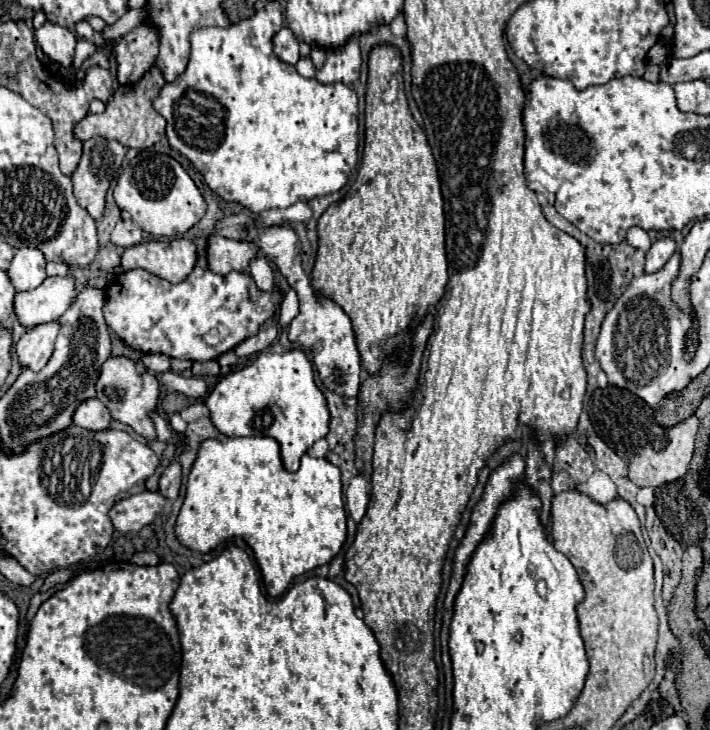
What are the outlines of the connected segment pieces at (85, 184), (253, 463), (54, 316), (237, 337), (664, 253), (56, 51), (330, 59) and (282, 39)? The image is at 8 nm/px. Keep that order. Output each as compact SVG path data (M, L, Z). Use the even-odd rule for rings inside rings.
M90 138L90 140L84 142L84 154L82 154L82 160L80 160L78 168L72 174L72 182L74 182L76 202L82 208L86 208L94 220L102 218L104 198L106 198L108 186L110 186L110 182L114 178L114 172L120 168L120 164L124 160L124 154L126 154L126 148L120 142L116 142L116 140Z
M248 436L248 438L206 438L200 442L198 446L198 454L196 454L196 460L192 464L192 470L190 470L190 476L188 476L188 484L186 484L186 498L184 498L184 504L182 504L182 510L178 514L178 520L176 520L176 536L178 540L196 550L196 552L210 552L214 550L220 542L226 542L230 540L232 536L234 538L242 538L252 550L254 550L254 556L256 556L256 562L260 566L260 572L262 572L262 582L266 586L266 592L276 598L280 596L292 582L292 578L308 572L308 570L314 570L326 562L332 560L334 554L338 554L338 550L342 548L344 540L347 535L347 520L348 514L346 508L344 508L344 498L342 498L342 478L340 478L340 470L328 462L326 458L314 458L310 454L304 454L302 456L302 464L300 464L300 470L298 472L288 472L282 464L282 456L280 456L280 444L270 438L270 436Z
M46 278L36 290L16 294L14 314L26 330L46 322L56 322L68 310L74 296L74 278Z
M134 268L128 272L118 274L108 286L106 286L106 302L104 302L104 318L108 328L130 348L142 352L142 354L166 354L170 358L178 360L214 360L220 354L232 350L236 344L240 344L244 338L256 334L258 326L264 324L276 306L282 300L282 294L276 292L276 296L268 296L266 292L254 290L254 300L250 300L250 284L252 276L230 272L228 278L214 274L212 270L196 268L188 280L180 284L170 284L168 280L150 274L148 270Z
M660 238L652 244L652 248L648 250L646 254L646 266L644 266L644 272L652 274L652 272L658 272L666 262L668 258L674 254L676 250L676 242L670 240L670 238Z
M44 22L42 28L34 32L36 44L44 50L46 56L50 56L54 62L62 66L70 66L74 60L74 46L76 46L76 34L68 28L56 24L56 22Z
M352 38L344 48L336 52L312 48L312 62L320 76L326 76L330 82L354 82L360 74L362 64L358 38Z
M286 26L276 34L274 48L276 48L276 54L280 56L280 60L284 60L284 62L288 62L292 66L296 66L296 62L300 60L298 40L296 40L296 36L292 36L292 30L286 28Z

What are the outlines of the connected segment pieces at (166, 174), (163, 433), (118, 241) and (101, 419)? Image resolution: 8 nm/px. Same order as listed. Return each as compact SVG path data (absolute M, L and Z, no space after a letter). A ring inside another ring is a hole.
M142 150L136 158L128 162L116 182L114 200L120 210L130 212L132 220L144 232L164 238L180 238L206 212L206 202L200 190L196 188L188 172L180 166L180 162L154 150Z
M152 410L150 414L150 420L154 422L154 426L156 426L156 434L158 434L158 440L162 440L162 442L166 442L170 436L172 436L172 428L166 424L166 420L156 412L156 410Z
M124 218L116 224L112 236L110 236L110 242L120 246L120 248L128 248L128 246L134 246L134 244L140 244L142 242L142 230L130 220L130 218Z
M88 398L80 402L76 412L72 414L72 422L86 430L106 430L110 420L112 420L110 412L98 398Z

